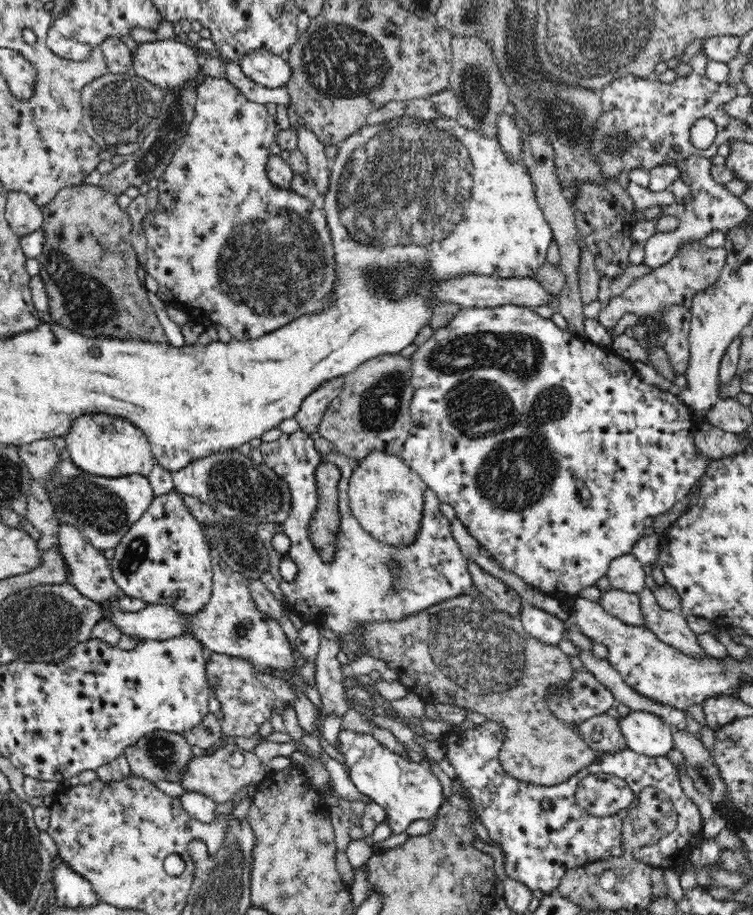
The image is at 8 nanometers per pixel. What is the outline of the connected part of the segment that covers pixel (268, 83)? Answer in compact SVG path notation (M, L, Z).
M256 50L238 60L242 73L248 80L265 88L280 88L290 81L290 65L281 56L269 51Z

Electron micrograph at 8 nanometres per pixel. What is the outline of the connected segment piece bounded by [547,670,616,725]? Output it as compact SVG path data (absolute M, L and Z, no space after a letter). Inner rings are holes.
M574 671L569 688L569 697L552 693L547 700L548 708L566 724L579 725L596 714L613 711L615 698L590 671Z

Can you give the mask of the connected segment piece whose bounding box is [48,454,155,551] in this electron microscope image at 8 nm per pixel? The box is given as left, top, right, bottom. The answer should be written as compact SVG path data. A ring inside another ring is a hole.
M66 454L48 483L58 522L78 527L94 548L100 551L114 549L126 532L146 514L155 498L147 477L133 474L120 478L90 475L72 463Z

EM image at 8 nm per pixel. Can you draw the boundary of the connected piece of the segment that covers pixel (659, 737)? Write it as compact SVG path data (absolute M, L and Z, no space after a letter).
M632 711L620 718L625 747L649 757L666 757L675 748L672 727L659 716Z

